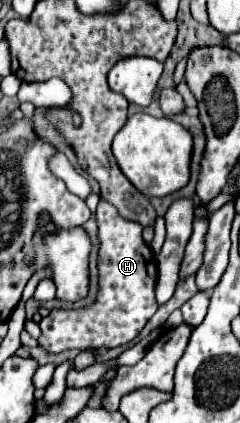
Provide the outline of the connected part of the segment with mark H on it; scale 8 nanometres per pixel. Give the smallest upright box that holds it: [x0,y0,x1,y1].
[38,201,158,353]

